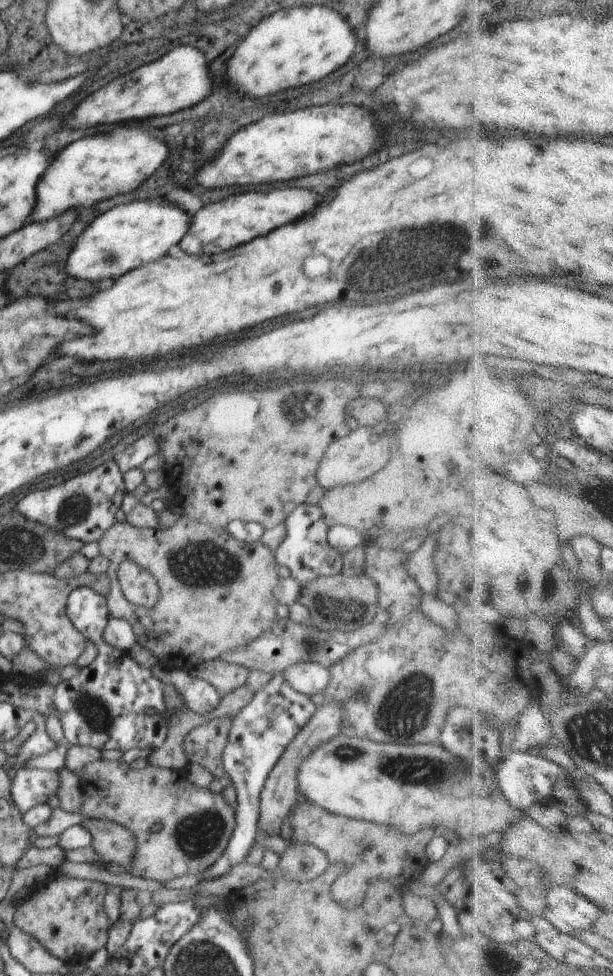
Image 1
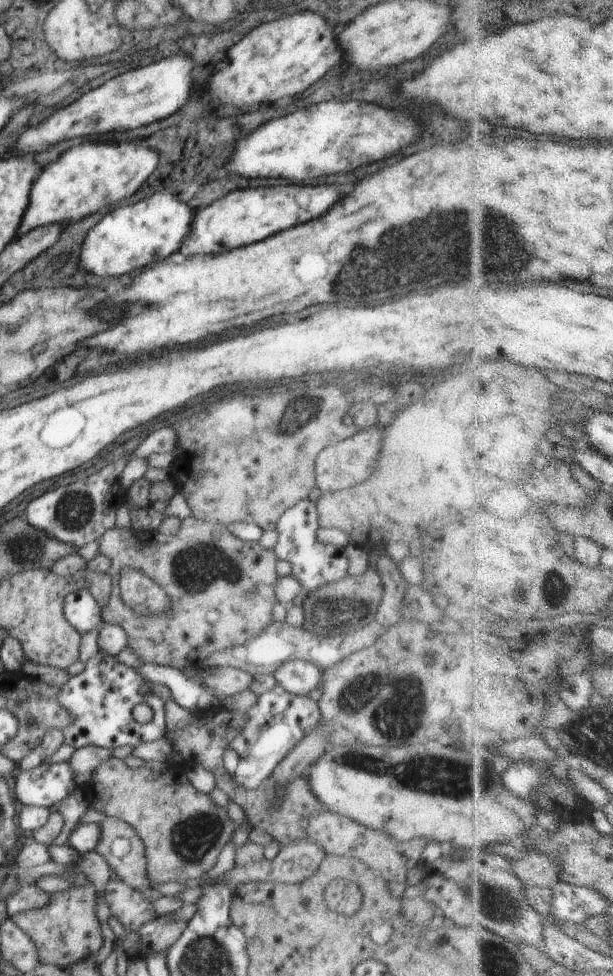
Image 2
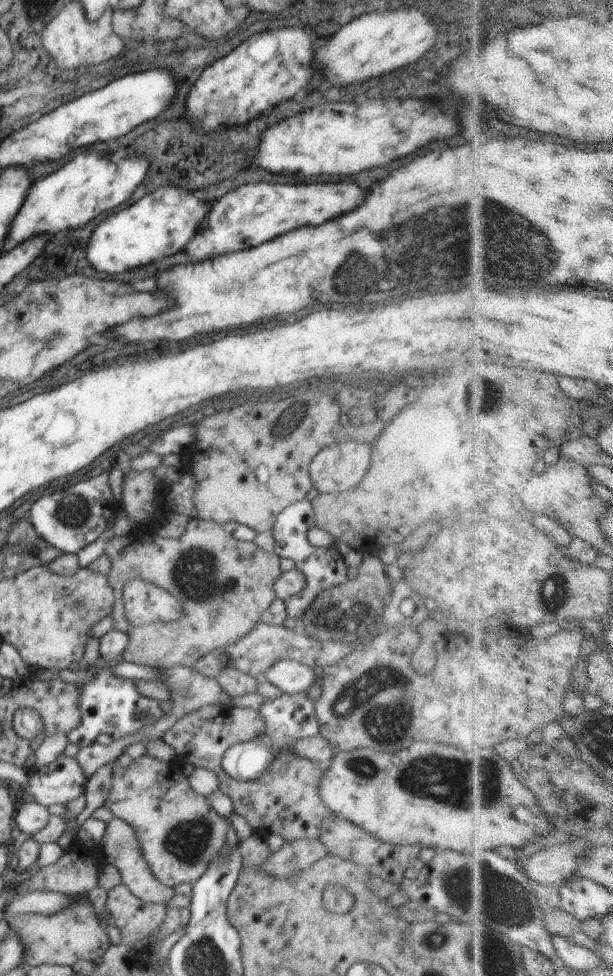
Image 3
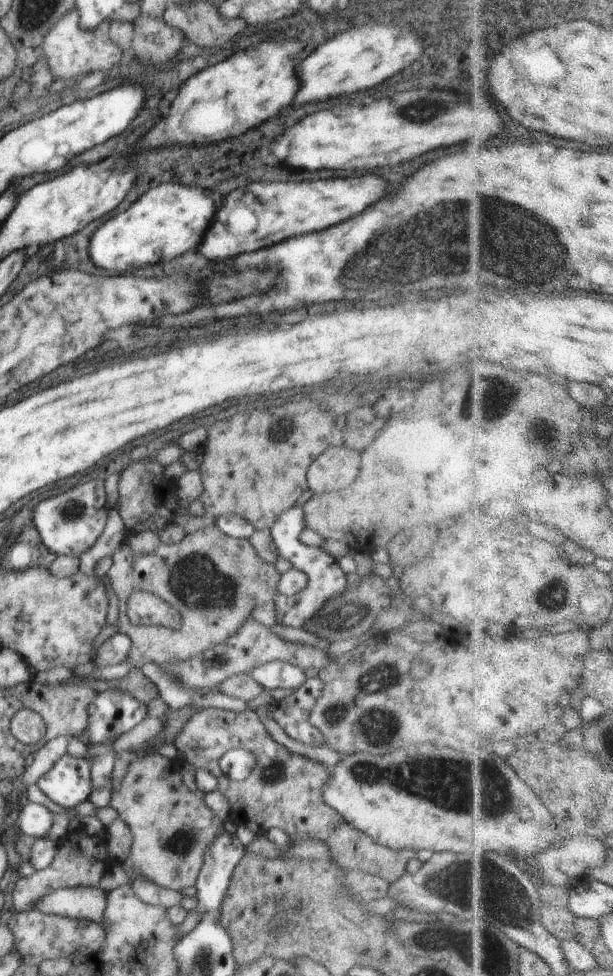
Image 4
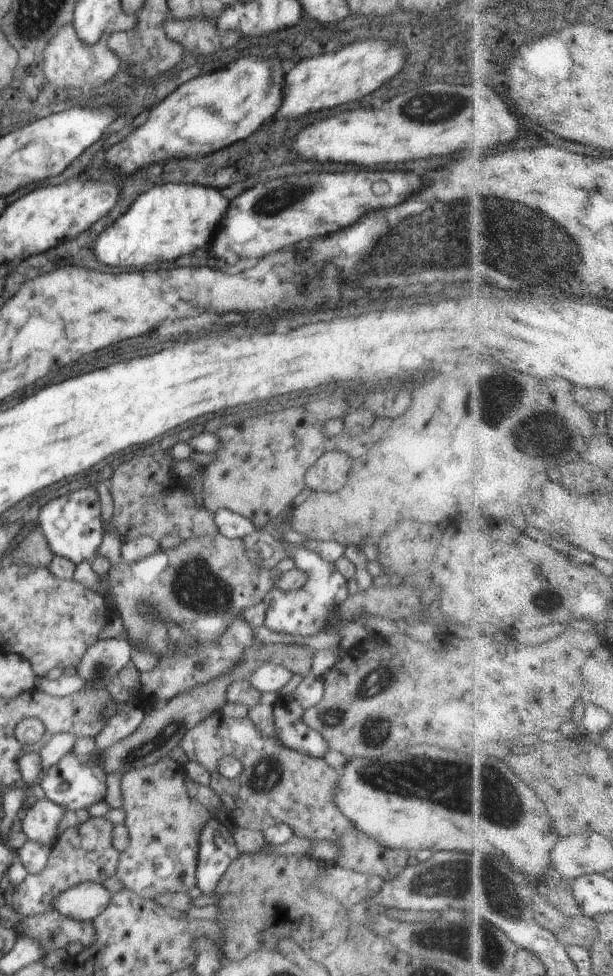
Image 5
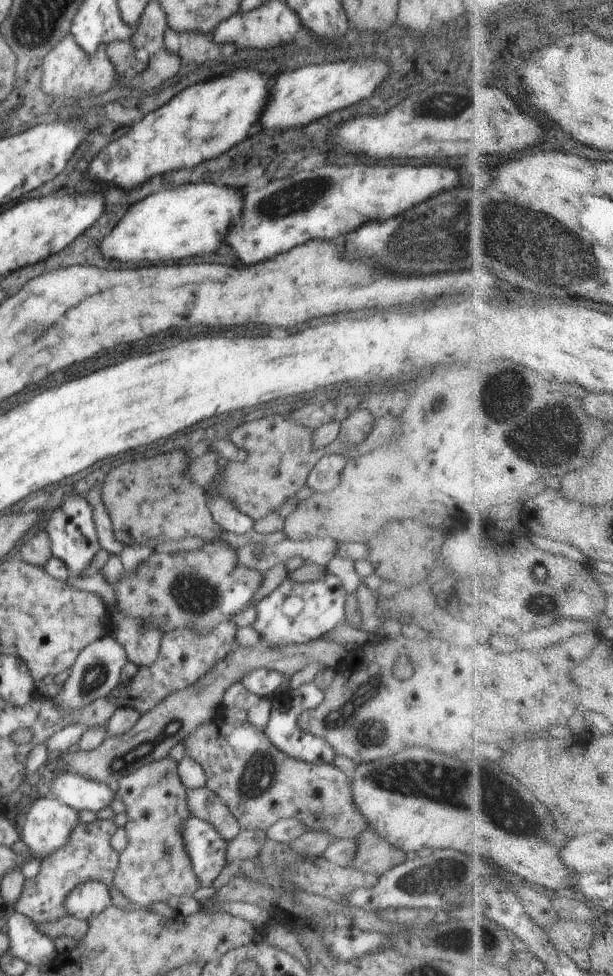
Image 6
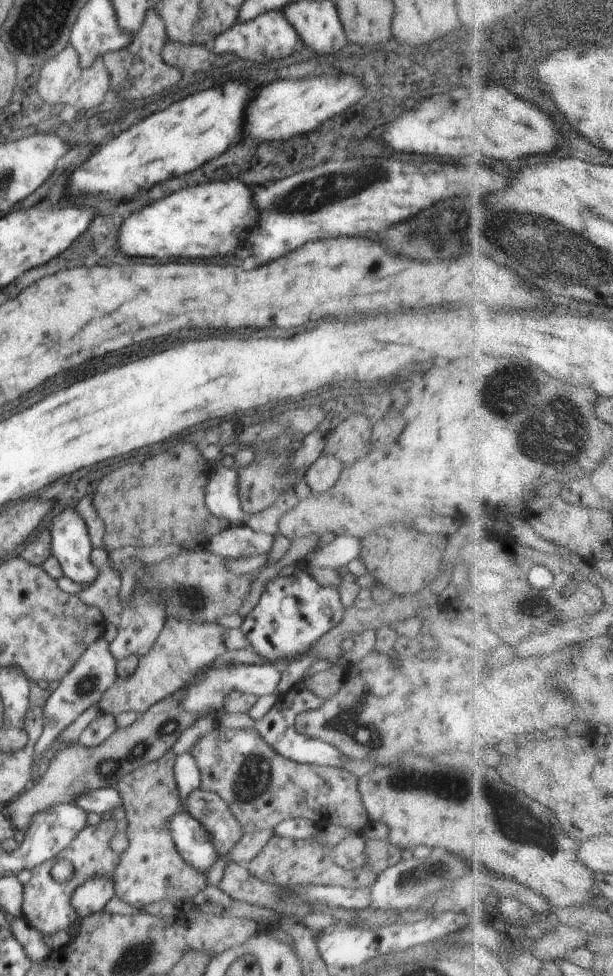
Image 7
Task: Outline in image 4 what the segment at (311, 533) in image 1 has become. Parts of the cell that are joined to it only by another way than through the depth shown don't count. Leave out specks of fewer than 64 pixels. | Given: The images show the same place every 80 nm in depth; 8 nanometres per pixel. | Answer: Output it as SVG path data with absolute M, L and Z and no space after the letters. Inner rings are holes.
M294 506L280 513L270 528L279 556L290 560L294 568L301 570L307 576L307 585L300 592L290 596L276 594L272 600L275 603L277 622L282 626L292 626L292 628L304 628L308 622L316 620L321 608L349 588L346 587L348 585L346 575L344 576L345 572L340 570L336 559L328 555L324 549L306 546L299 539L299 534L306 528L303 520L302 508Z

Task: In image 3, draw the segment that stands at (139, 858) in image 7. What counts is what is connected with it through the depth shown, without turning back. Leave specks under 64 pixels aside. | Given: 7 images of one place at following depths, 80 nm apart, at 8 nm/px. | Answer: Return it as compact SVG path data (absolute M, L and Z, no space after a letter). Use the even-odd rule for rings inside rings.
M152 755L137 758L128 767L120 767L115 762L110 764L113 770L111 793L105 807L114 817L125 820L136 833L142 856L148 863L152 874L168 886L174 884L193 885L206 870L208 863L226 842L226 832L230 820L222 817L210 806L206 797L194 792L189 783L188 774L181 768L174 768L171 763Z

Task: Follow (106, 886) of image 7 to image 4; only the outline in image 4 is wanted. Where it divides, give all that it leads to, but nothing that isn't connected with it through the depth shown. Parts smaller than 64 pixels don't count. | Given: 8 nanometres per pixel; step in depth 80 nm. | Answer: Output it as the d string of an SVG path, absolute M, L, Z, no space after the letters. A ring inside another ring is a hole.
M77 886L58 889L43 896L35 910L71 919L91 920L106 926L103 920L106 892L99 886Z

